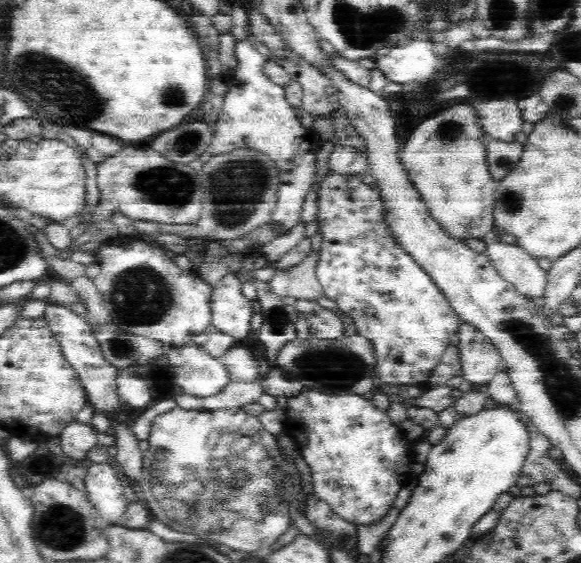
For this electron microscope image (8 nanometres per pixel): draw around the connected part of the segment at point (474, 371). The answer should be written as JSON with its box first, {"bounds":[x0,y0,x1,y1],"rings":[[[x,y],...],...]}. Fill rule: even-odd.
{"bounds":[459,323,503,386],"rings":[[[460,323],[459,335],[463,379],[473,386],[487,385],[493,375],[503,365],[501,355],[495,345],[477,327],[469,323]]]}

